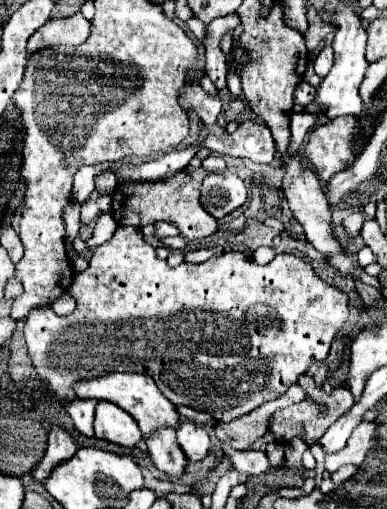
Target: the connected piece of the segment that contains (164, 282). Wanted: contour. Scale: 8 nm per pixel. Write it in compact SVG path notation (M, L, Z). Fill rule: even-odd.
M119 227L115 231L113 239L99 245L91 255L89 267L83 273L75 273L75 279L71 281L69 293L77 301L77 307L71 315L59 317L59 315L55 315L55 311L51 307L35 307L25 317L23 335L25 335L25 341L27 341L27 349L29 349L33 369L39 375L39 387L45 389L45 399L49 399L49 401L53 399L53 403L71 403L71 401L77 399L77 395L73 391L73 383L93 379L93 377L103 377L111 371L147 373L155 379L159 391L169 401L173 401L175 405L189 405L189 407L195 407L199 411L209 411L209 413L213 413L213 417L217 421L233 421L235 417L241 417L241 415L253 411L255 407L263 405L265 401L271 401L271 399L283 395L287 391L287 387L297 383L299 375L309 371L313 365L323 363L325 357L329 355L329 347L331 347L331 341L335 339L335 333L347 321L347 315L349 315L347 293L339 291L337 287L327 285L325 281L321 281L313 273L311 265L305 259L301 259L293 253L281 253L273 261L269 261L267 265L257 265L255 261L247 259L247 255L243 255L239 251L223 251L221 255L211 257L211 259L207 259L205 263L199 263L199 265L181 263L177 267L169 267L167 261L157 259L155 249L143 239L141 231L135 229L135 227Z

